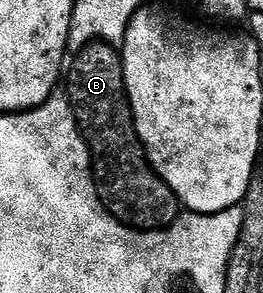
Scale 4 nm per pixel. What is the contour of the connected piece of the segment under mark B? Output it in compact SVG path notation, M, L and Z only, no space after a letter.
M97 41L75 52L74 58L72 68L70 63L66 71L66 98L72 104L76 124L92 154L92 178L96 180L100 204L109 215L133 231L159 233L171 227L181 214L182 204L153 171L136 135L128 90L124 88L121 52L115 46Z

